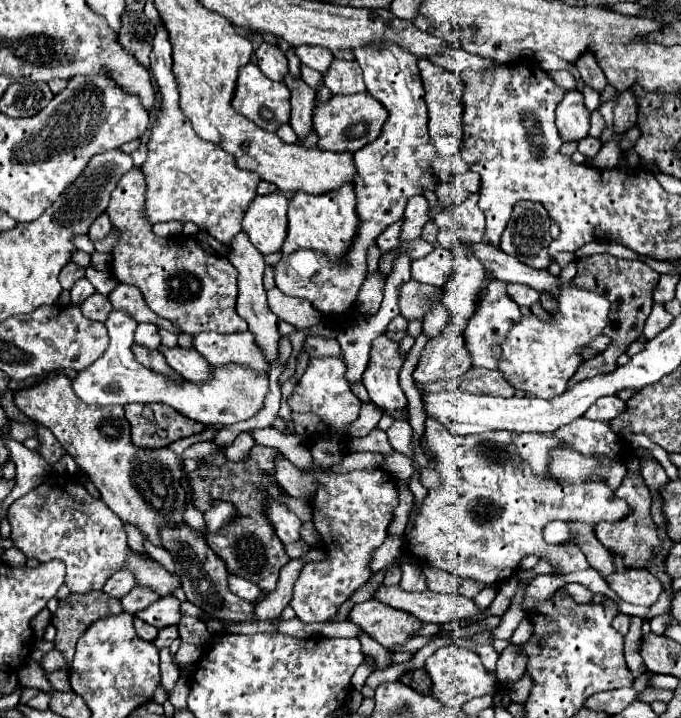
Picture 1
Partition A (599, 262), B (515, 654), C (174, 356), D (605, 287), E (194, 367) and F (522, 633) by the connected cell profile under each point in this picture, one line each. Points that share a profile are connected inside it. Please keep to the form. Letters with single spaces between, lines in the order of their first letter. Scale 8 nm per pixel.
A D
B
C E
F

